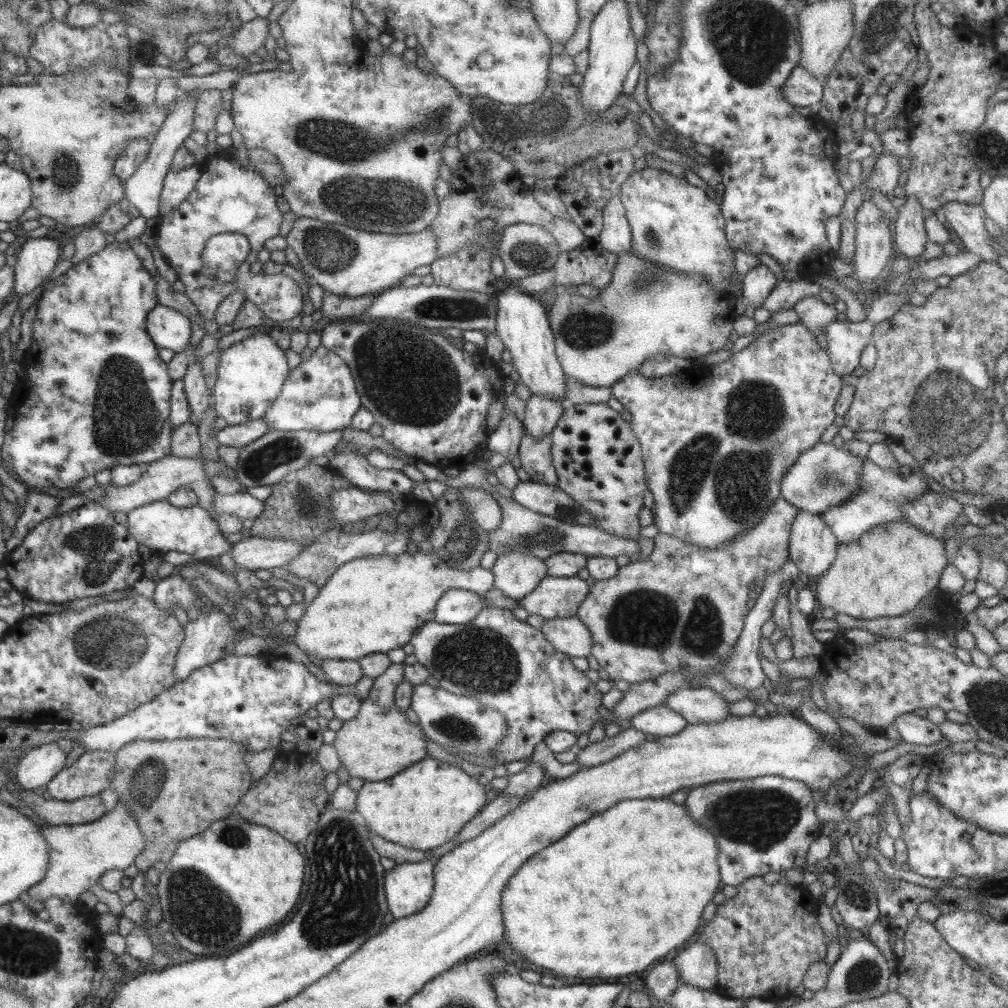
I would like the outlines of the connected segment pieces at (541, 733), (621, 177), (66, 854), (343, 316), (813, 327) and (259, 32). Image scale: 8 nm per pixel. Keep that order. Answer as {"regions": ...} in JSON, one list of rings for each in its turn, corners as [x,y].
{"regions":[[[[482,608],[482,610],[477,614],[477,617],[473,618],[472,622],[466,624],[439,624],[439,622],[429,621],[421,625],[408,642],[412,645],[416,661],[426,668],[437,682],[439,683],[439,688],[447,690],[449,693],[456,695],[472,696],[476,698],[482,705],[487,705],[489,708],[494,708],[498,710],[505,719],[506,722],[506,733],[499,743],[499,746],[494,750],[494,752],[489,752],[492,760],[494,755],[497,760],[505,765],[513,760],[521,760],[523,757],[531,756],[534,746],[541,742],[550,732],[553,731],[567,731],[573,734],[581,734],[582,732],[588,733],[593,723],[599,720],[599,715],[597,714],[597,709],[601,706],[601,693],[597,691],[596,684],[587,679],[584,672],[579,672],[577,668],[573,667],[571,663],[571,657],[555,650],[553,646],[549,644],[549,641],[545,638],[545,635],[538,629],[529,626],[526,622],[519,622],[512,616],[512,612],[505,610],[503,608]]],[[[628,149],[608,150],[587,157],[566,168],[554,186],[565,205],[569,220],[587,237],[596,237],[602,229],[602,211],[607,201],[618,194],[621,183],[634,171],[633,156]]],[[[117,801],[115,806],[105,811],[101,818],[85,824],[77,825],[49,825],[43,824],[38,826],[38,831],[44,836],[49,847],[48,867],[44,877],[28,888],[27,894],[34,899],[44,902],[50,896],[55,896],[67,902],[78,901],[81,892],[89,891],[89,888],[97,884],[98,878],[106,871],[111,869],[123,870],[129,864],[134,864],[134,858],[143,850],[145,839],[140,829],[140,822],[135,822],[131,816],[130,810],[124,805],[123,801]]],[[[327,295],[323,297],[322,305],[318,308],[329,321],[347,320],[350,317],[362,317],[371,304],[371,296],[355,296],[355,298]]],[[[804,296],[792,309],[798,315],[799,322],[815,334],[820,333],[819,327],[835,321],[838,313],[833,305],[823,303],[819,296]]],[[[257,15],[252,20],[242,23],[233,37],[232,51],[235,52],[235,56],[246,58],[249,54],[261,52],[269,35],[267,30],[269,30],[267,17]]]]}

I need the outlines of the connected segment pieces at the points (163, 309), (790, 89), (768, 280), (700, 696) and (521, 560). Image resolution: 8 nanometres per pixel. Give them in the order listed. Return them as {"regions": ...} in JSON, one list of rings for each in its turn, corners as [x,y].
{"regions":[[[[153,305],[146,314],[144,325],[157,349],[169,349],[176,353],[189,345],[189,318],[168,306]]],[[[796,66],[783,83],[781,96],[793,107],[815,108],[821,101],[822,84],[821,79],[809,76],[807,70]]],[[[757,263],[753,268],[742,274],[741,290],[745,297],[755,308],[762,306],[763,299],[775,286],[777,278],[765,265]]],[[[701,685],[684,687],[669,694],[663,705],[681,715],[689,724],[719,722],[730,715],[727,700]]],[[[521,551],[501,554],[490,570],[493,588],[516,602],[535,590],[535,586],[546,576],[543,561]]]]}

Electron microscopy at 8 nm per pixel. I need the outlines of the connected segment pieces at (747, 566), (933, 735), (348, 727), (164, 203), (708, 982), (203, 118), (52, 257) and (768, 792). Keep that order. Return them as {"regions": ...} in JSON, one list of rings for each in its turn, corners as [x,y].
{"regions":[[[[776,498],[759,524],[756,524],[751,530],[748,530],[745,535],[741,535],[729,543],[721,543],[721,547],[717,549],[697,547],[696,545],[687,544],[683,540],[680,541],[675,537],[658,533],[653,538],[653,551],[649,554],[645,562],[636,561],[626,566],[621,566],[613,577],[596,581],[590,586],[586,594],[587,596],[579,604],[577,613],[574,616],[589,629],[592,636],[590,654],[596,658],[599,666],[607,673],[609,680],[611,682],[623,680],[629,684],[643,682],[645,680],[655,680],[659,674],[675,672],[675,670],[679,670],[679,667],[683,667],[683,670],[691,670],[691,672],[699,674],[699,676],[706,676],[709,673],[713,673],[713,667],[718,663],[718,658],[727,653],[731,654],[731,648],[733,648],[739,633],[742,631],[745,616],[749,612],[747,608],[747,602],[749,600],[747,595],[748,584],[756,579],[760,579],[765,574],[777,572],[781,568],[781,564],[787,560],[791,523],[796,517],[797,511],[798,508],[789,504],[784,498]]],[[[903,713],[892,720],[895,730],[904,742],[918,745],[929,745],[939,742],[943,738],[938,725],[925,717],[913,713]]],[[[391,663],[380,676],[373,679],[373,686],[360,701],[357,714],[343,722],[341,727],[335,731],[336,737],[332,745],[339,755],[340,764],[350,776],[362,778],[364,781],[382,781],[428,756],[425,749],[425,735],[420,726],[411,723],[405,717],[405,713],[395,706],[394,691],[405,680],[403,674],[402,663]]],[[[198,165],[174,171],[169,169],[162,182],[159,202],[159,216],[176,211],[177,206],[185,200],[192,190],[194,182],[198,179]]],[[[696,940],[672,960],[678,968],[681,983],[695,985],[701,990],[716,988],[716,956],[706,944]]],[[[204,90],[198,93],[193,109],[192,131],[209,133],[214,130],[215,120],[221,112],[221,94],[218,90]]],[[[28,236],[19,247],[13,266],[16,298],[29,294],[51,274],[59,258],[59,244],[44,236]]],[[[759,776],[747,780],[725,780],[719,782],[711,782],[709,784],[696,786],[690,788],[687,791],[684,807],[686,808],[689,817],[699,824],[701,828],[709,831],[709,834],[713,836],[716,842],[718,853],[716,854],[717,866],[719,869],[720,882],[722,885],[736,887],[740,882],[743,882],[746,878],[758,876],[761,877],[766,872],[777,872],[783,874],[784,871],[790,868],[805,868],[805,853],[807,847],[811,844],[812,840],[815,840],[822,834],[822,827],[817,816],[815,816],[815,803],[811,799],[811,789],[807,788],[802,782],[781,778],[779,776]]]]}

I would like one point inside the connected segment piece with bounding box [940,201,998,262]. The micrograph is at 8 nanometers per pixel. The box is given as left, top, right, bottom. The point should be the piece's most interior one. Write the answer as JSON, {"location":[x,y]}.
{"location":[968,222]}

